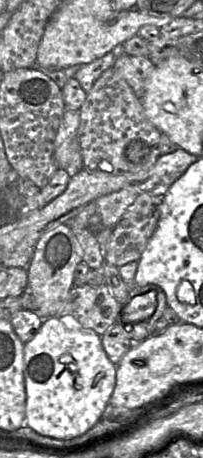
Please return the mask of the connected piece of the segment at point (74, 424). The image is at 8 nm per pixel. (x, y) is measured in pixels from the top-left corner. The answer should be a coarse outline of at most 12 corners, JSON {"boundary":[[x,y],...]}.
{"boundary":[[72,316],[24,344],[26,425],[55,440],[102,416],[116,366]]}

